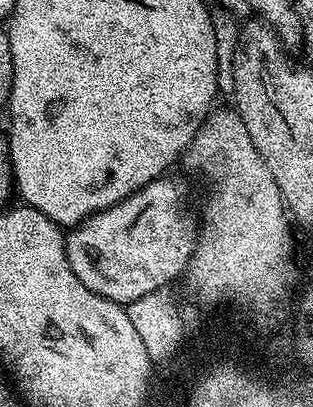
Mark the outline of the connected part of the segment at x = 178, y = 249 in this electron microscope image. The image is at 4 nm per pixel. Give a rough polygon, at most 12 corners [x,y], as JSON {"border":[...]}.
{"border":[[172,176],[71,227],[90,292],[127,304],[163,291],[196,252]]}

